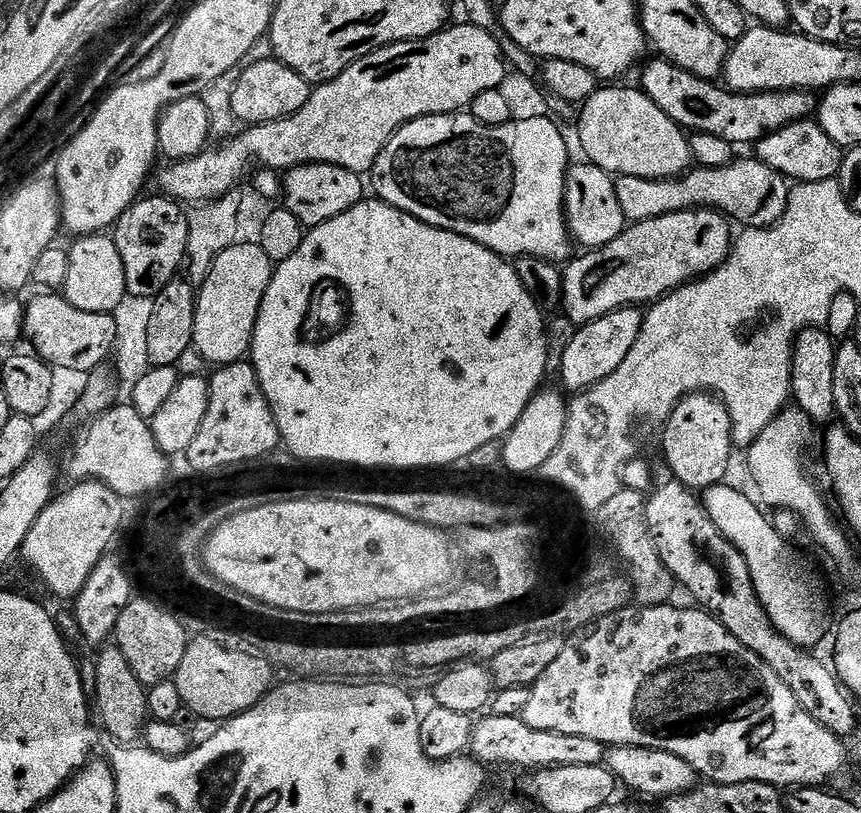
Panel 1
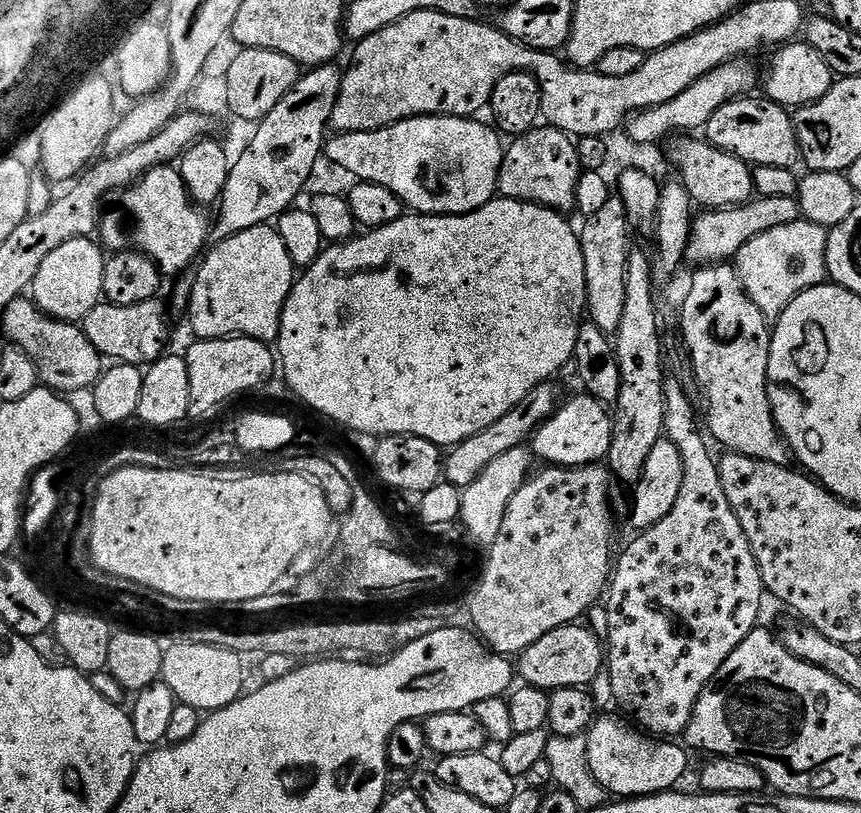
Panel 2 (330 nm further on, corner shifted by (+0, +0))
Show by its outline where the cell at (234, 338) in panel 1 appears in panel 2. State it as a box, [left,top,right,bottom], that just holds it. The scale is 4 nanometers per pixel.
[186,224,298,342]

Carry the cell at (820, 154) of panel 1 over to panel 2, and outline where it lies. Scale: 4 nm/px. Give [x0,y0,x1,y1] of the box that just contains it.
[706,98,801,168]

